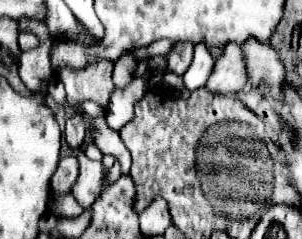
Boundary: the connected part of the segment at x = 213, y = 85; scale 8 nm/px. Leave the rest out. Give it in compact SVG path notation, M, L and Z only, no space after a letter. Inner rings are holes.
M227 44L227 48L223 48L223 56L215 60L213 72L205 86L213 94L237 94L245 88L245 82L247 82L247 72L241 46Z

